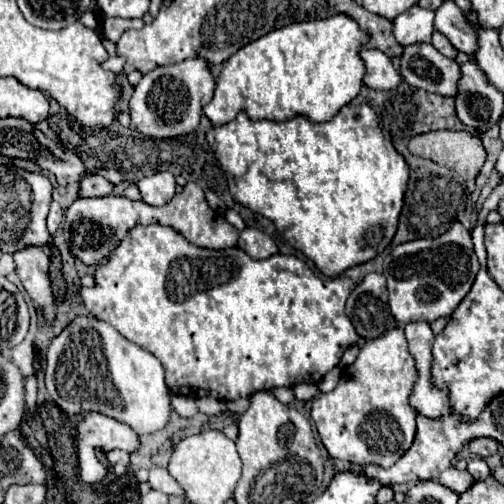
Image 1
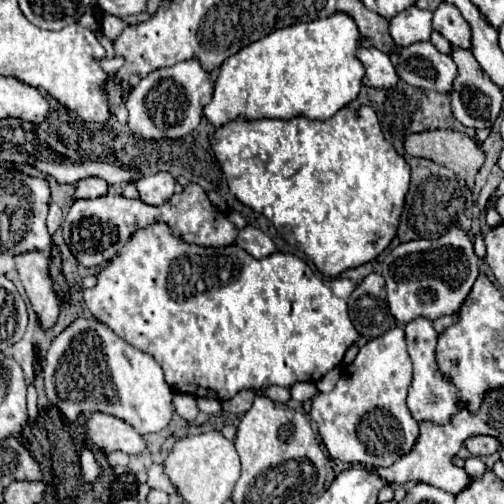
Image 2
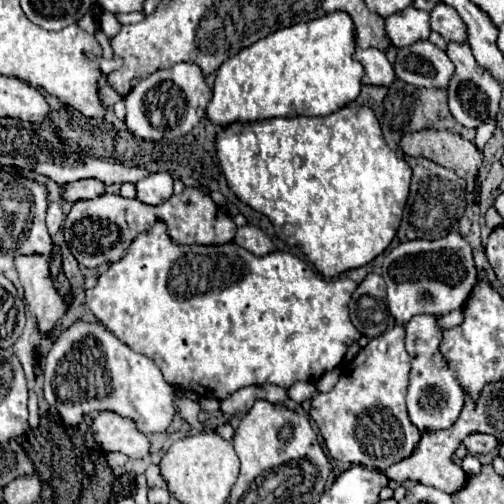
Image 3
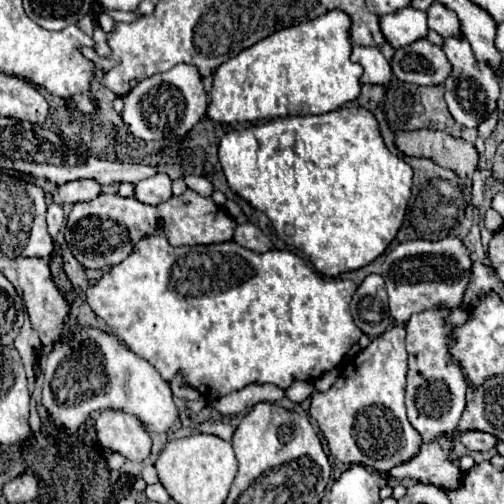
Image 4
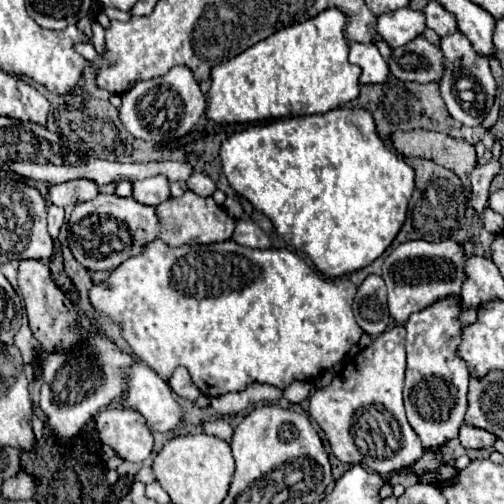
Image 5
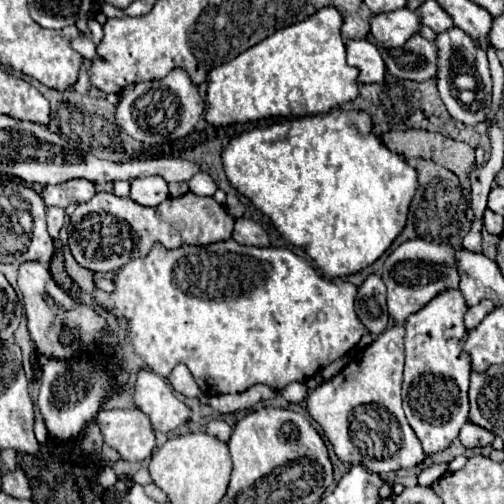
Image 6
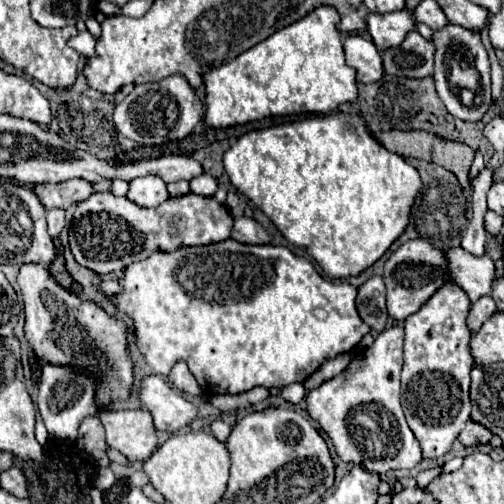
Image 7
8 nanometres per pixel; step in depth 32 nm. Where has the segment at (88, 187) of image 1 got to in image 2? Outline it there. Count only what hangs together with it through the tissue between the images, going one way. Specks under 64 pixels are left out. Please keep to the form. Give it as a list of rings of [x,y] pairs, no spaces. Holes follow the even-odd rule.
[[[84,178],[80,180],[78,184],[74,184],[74,190],[72,190],[72,198],[78,200],[78,198],[98,198],[98,196],[104,196],[108,190],[108,184],[100,178]]]

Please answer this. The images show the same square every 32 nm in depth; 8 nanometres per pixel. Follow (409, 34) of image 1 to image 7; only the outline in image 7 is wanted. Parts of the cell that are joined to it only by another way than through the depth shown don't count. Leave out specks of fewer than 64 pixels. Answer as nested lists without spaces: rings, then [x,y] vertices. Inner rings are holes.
[[[406,10],[390,12],[390,14],[368,14],[366,16],[366,30],[374,42],[374,46],[384,52],[390,46],[398,46],[406,32],[414,28],[414,16]]]

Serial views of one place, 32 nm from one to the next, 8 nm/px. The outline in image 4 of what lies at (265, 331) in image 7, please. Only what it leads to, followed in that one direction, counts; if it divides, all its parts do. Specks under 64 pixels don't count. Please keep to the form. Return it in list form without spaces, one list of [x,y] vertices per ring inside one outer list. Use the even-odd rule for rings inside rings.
[[[154,234],[150,238],[144,238],[136,244],[136,252],[132,252],[124,262],[120,262],[118,266],[110,268],[102,280],[92,286],[86,296],[88,296],[88,304],[92,306],[92,310],[106,320],[108,326],[112,326],[118,332],[118,338],[122,342],[128,344],[128,348],[132,352],[136,352],[138,356],[144,356],[144,360],[148,360],[158,372],[160,376],[170,382],[170,378],[178,372],[184,370],[188,382],[206,398],[220,398],[226,396],[230,392],[236,392],[248,384],[276,384],[278,388],[288,388],[292,382],[296,380],[306,380],[306,382],[314,382],[316,378],[320,378],[324,372],[336,368],[346,352],[352,348],[352,344],[356,344],[362,336],[360,328],[356,328],[352,314],[350,314],[350,302],[352,296],[356,292],[356,284],[352,280],[346,278],[324,278],[320,276],[316,270],[312,270],[304,260],[300,260],[300,256],[288,252],[288,250],[268,250],[268,252],[252,252],[248,248],[238,246],[234,240],[230,242],[220,242],[220,244],[208,244],[208,246],[170,246],[166,242],[166,238],[162,234]]]

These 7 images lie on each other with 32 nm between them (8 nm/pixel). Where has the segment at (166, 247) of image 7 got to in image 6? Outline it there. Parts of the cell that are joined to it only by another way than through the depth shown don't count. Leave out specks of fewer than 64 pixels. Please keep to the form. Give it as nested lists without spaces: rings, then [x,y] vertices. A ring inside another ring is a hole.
[[[98,192],[88,202],[82,202],[82,204],[76,206],[76,210],[70,218],[68,244],[70,244],[72,256],[76,258],[76,262],[80,266],[84,266],[92,272],[116,272],[124,264],[128,264],[128,260],[148,256],[148,252],[152,250],[154,244],[162,244],[168,250],[180,248],[184,244],[200,244],[202,246],[202,244],[228,240],[232,230],[234,230],[234,218],[214,198],[202,198],[202,196],[188,192],[180,198],[168,198],[156,208],[146,208],[146,206],[136,204],[130,198],[118,198],[118,196],[108,194],[108,192]]]

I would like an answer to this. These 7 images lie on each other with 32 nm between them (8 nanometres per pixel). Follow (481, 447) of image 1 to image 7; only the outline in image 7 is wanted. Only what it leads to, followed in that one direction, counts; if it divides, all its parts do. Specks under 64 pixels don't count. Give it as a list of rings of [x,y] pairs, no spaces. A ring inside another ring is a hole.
[[[468,420],[466,428],[460,432],[460,442],[464,446],[476,446],[476,444],[488,444],[492,438],[492,432],[484,428],[482,424],[476,424],[474,420]]]

